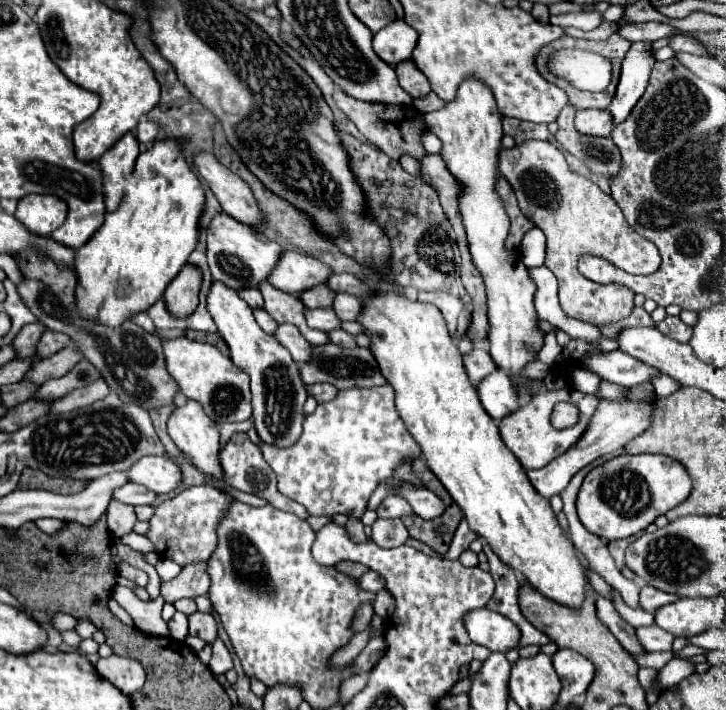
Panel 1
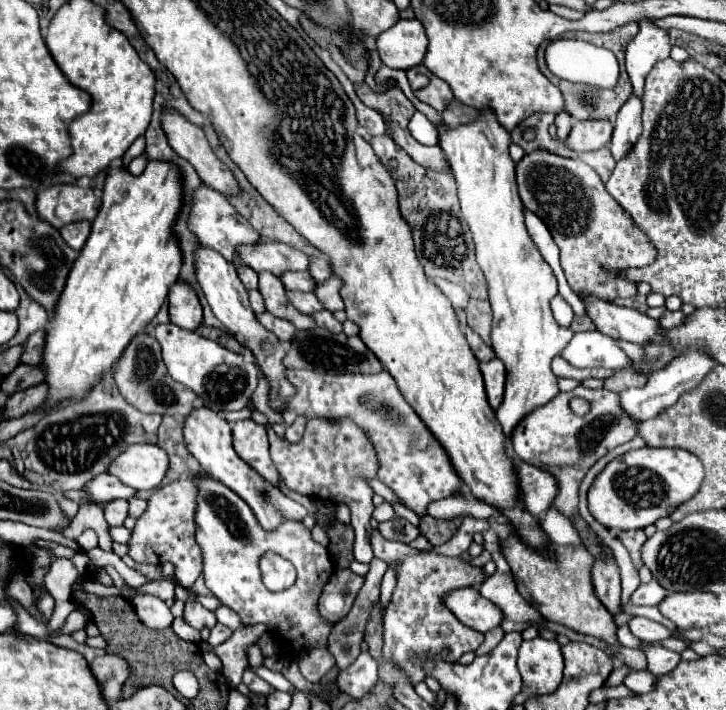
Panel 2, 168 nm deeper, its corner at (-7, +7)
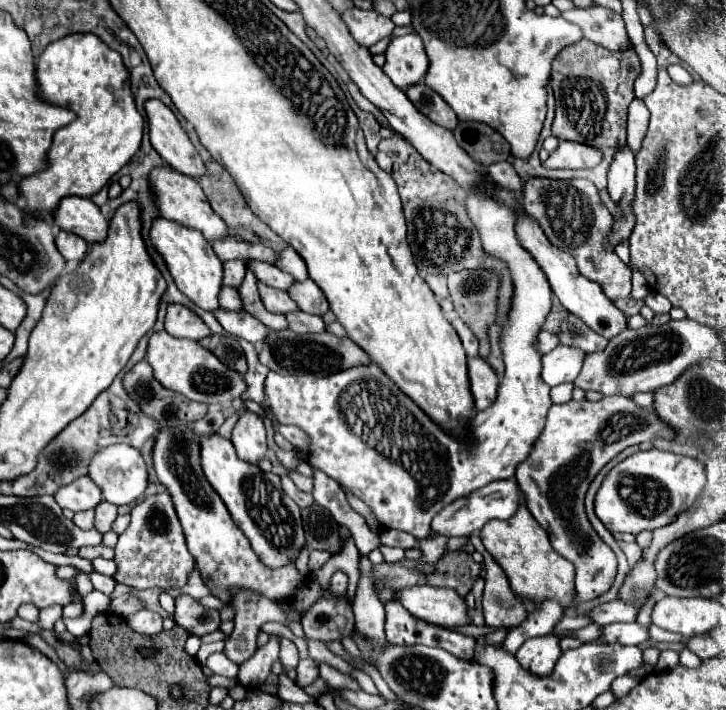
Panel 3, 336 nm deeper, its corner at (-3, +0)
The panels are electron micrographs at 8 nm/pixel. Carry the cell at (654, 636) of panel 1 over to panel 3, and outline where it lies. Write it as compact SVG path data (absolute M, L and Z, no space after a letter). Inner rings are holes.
M611 623L603 627L603 637L607 643L623 643L623 645L641 645L649 641L649 629L645 625L633 623Z

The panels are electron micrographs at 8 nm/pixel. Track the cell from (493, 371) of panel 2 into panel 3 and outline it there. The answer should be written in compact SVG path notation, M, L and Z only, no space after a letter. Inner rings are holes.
M473 357L467 363L469 363L469 381L471 381L471 393L475 399L475 409L483 411L491 407L497 397L499 377L491 369L491 365L485 363L483 357Z

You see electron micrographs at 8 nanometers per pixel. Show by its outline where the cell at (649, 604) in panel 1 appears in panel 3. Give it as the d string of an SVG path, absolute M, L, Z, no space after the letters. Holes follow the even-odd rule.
M613 601L613 603L605 603L595 607L589 617L599 623L599 625L607 625L607 623L615 623L615 621L635 621L637 619L639 609L633 603L625 603L625 601Z

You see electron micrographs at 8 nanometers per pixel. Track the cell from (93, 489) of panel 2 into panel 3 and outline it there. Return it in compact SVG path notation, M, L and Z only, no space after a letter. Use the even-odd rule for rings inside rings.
M79 477L71 485L59 489L55 493L55 501L63 509L71 509L71 511L95 509L101 501L101 489L89 477Z

